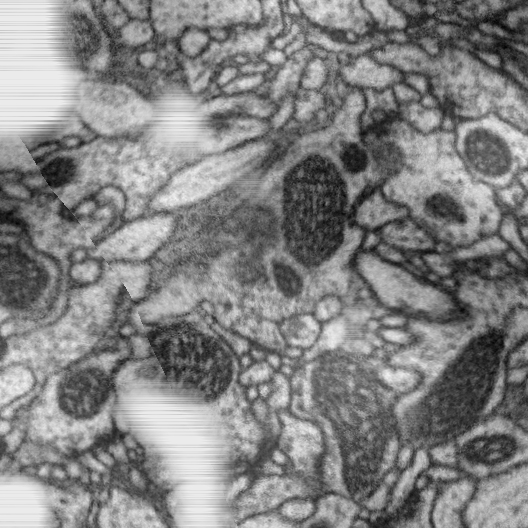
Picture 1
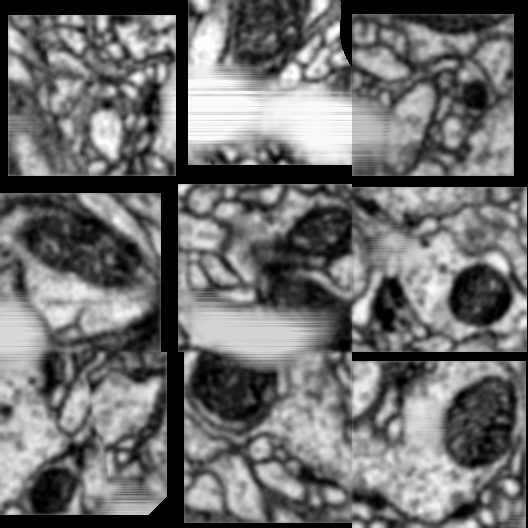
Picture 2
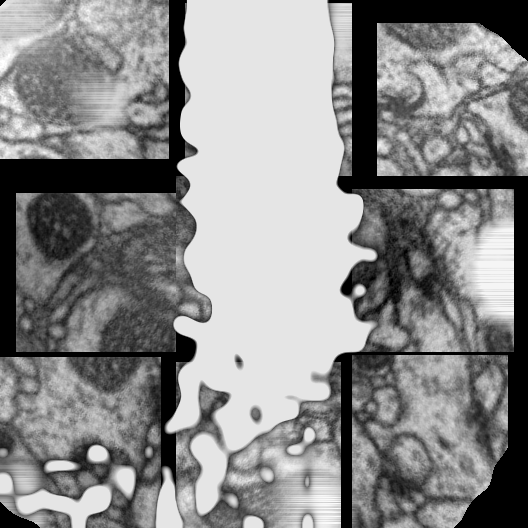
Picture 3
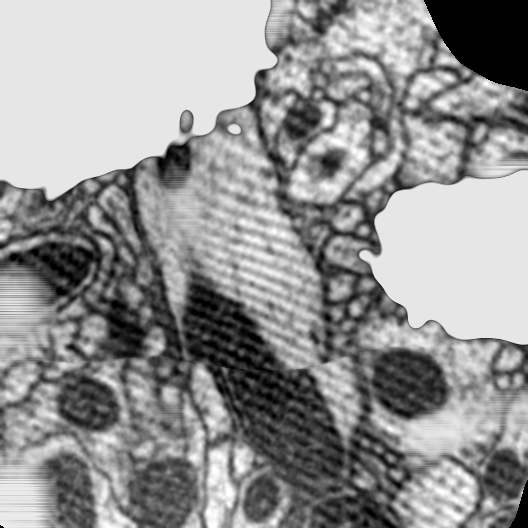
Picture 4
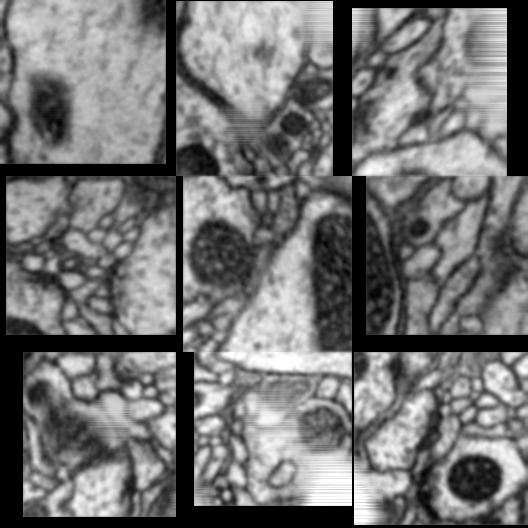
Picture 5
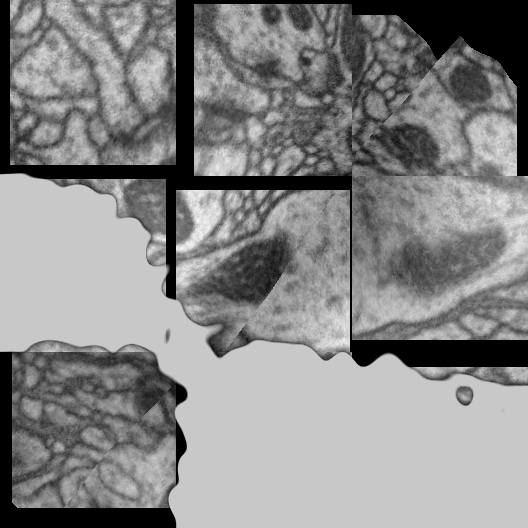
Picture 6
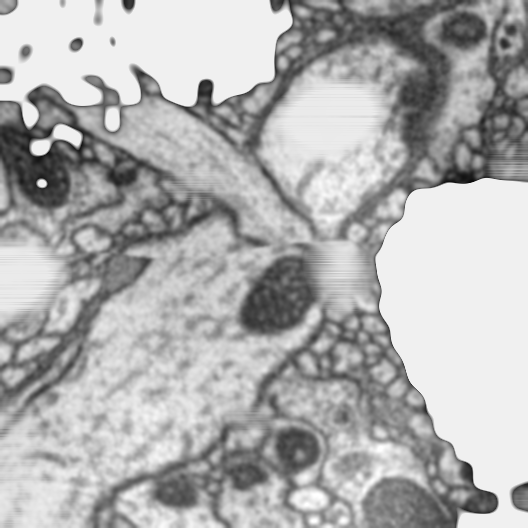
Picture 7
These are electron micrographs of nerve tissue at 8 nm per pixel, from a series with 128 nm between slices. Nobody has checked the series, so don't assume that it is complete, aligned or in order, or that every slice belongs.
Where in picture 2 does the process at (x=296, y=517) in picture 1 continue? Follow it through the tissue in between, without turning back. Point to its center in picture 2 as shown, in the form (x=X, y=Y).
(x=201, y=200)

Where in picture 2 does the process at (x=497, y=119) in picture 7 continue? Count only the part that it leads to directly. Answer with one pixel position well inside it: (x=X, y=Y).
(x=53, y=498)

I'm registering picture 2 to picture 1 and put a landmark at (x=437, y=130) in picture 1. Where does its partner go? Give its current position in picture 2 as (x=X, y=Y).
(x=58, y=438)

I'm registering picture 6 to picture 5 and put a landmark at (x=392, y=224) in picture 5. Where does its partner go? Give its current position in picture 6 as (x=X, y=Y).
(x=491, y=285)

